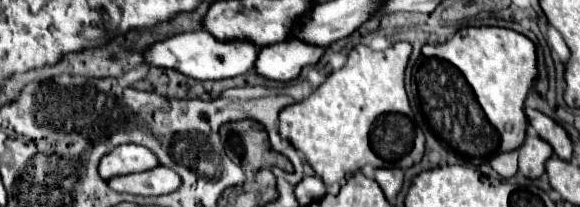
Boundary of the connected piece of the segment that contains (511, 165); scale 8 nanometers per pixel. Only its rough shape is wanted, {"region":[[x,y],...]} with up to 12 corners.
{"region":[[518,151],[500,153],[490,161],[500,177],[518,173]]}

